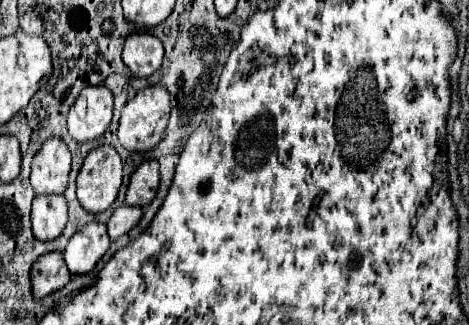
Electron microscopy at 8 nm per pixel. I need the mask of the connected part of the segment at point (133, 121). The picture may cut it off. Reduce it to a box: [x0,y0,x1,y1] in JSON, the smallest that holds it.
[119,84,169,152]

